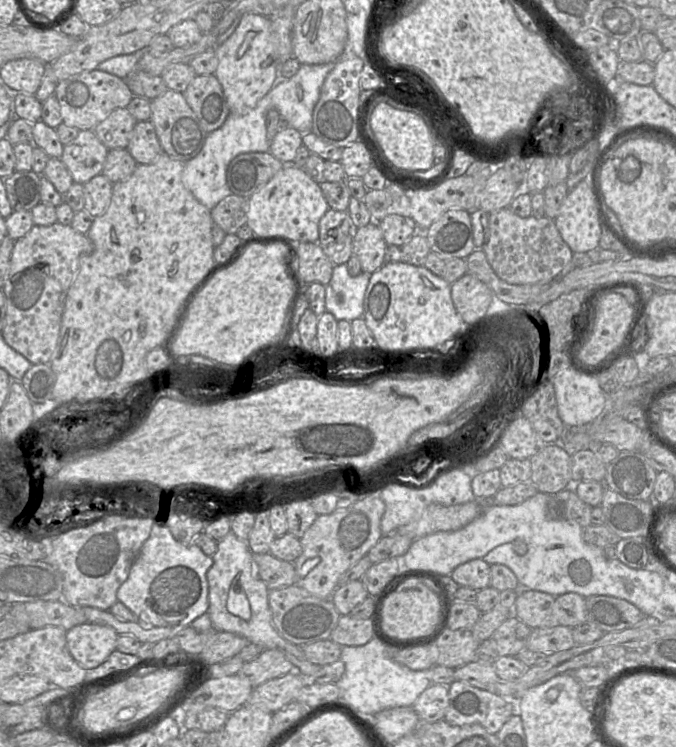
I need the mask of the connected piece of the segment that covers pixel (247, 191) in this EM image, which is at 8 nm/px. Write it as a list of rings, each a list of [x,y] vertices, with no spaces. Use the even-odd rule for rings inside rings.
[[[269,151],[239,154],[227,167],[227,184],[233,195],[249,198],[284,165]]]

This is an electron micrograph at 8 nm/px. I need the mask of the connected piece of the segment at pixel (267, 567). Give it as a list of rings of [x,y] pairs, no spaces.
[[[271,553],[254,555],[257,575],[269,590],[280,589],[296,583],[294,564],[283,561]]]

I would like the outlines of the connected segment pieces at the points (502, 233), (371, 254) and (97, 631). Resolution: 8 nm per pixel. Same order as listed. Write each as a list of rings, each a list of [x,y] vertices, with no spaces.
[[[509,207],[491,212],[490,238],[484,248],[487,260],[496,274],[511,284],[551,282],[559,278],[562,270],[573,261],[573,251],[562,239],[554,219],[549,217],[522,218]]]
[[[372,221],[353,231],[353,255],[360,261],[362,271],[370,274],[383,266],[387,248],[378,223]]]
[[[86,622],[66,632],[68,650],[84,669],[98,667],[116,650],[118,634],[104,624]]]

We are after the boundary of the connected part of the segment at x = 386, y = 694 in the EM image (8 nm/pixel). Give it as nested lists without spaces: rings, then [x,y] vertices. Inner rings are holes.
[[[373,638],[361,646],[343,646],[340,660],[344,663],[345,672],[336,683],[340,690],[340,700],[337,700],[360,714],[373,716],[383,710],[395,707],[412,707],[417,698],[432,684],[432,669],[413,671],[398,664],[391,658],[391,648]]]

